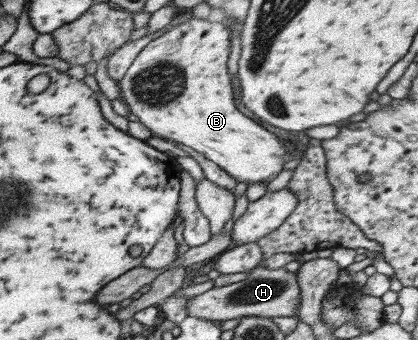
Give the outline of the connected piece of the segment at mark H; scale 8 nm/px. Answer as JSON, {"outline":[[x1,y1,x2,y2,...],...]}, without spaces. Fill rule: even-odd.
{"outline":[[262,262,249,272,246,279,221,288,214,286,210,290,190,298,185,310,190,317,219,322,238,319,245,315,260,315,268,318,290,317,298,313,299,301,300,286,297,272,288,272,284,268,268,269]]}

